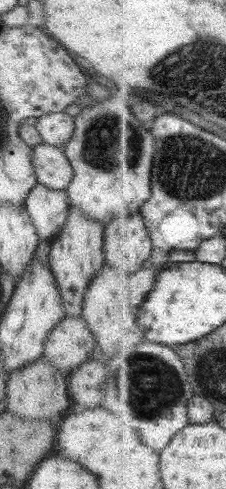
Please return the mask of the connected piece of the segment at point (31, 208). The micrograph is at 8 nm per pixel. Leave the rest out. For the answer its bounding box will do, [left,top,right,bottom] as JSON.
[24,184,68,241]

